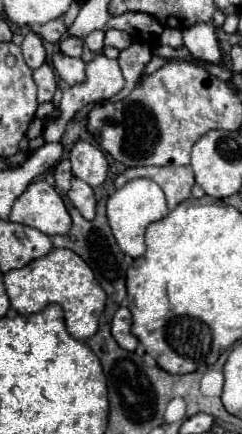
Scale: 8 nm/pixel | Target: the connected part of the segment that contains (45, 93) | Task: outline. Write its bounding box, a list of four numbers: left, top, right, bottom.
[33,65,57,103]

